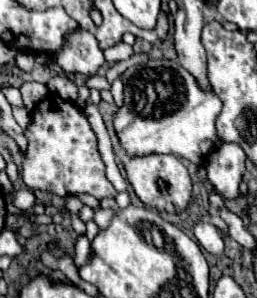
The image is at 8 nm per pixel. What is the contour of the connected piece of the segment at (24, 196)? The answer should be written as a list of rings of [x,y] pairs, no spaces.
[[[28,188],[16,192],[16,206],[22,208],[22,210],[30,210],[30,208],[34,206],[34,200],[36,200],[36,198],[34,198],[34,194],[32,194]]]

